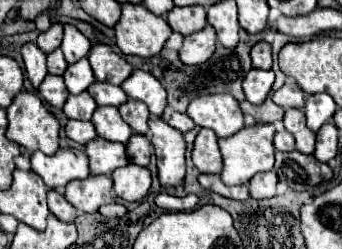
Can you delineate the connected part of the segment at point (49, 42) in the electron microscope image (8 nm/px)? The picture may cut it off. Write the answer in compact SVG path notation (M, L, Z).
M55 23L45 33L41 33L37 37L37 45L39 45L39 49L43 53L51 53L51 51L55 51L61 45L61 39L63 39L63 25Z

